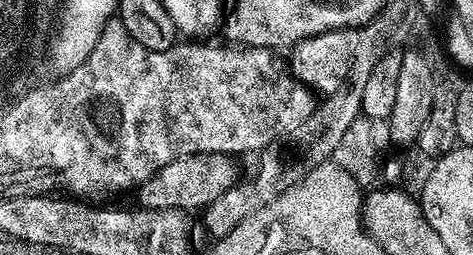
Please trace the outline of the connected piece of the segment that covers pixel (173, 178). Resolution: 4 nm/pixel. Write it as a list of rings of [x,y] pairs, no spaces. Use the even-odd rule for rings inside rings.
[[[198,152],[177,158],[138,189],[138,203],[145,208],[205,209],[217,202],[221,194],[240,183],[239,168],[231,160],[234,159],[225,152]]]

